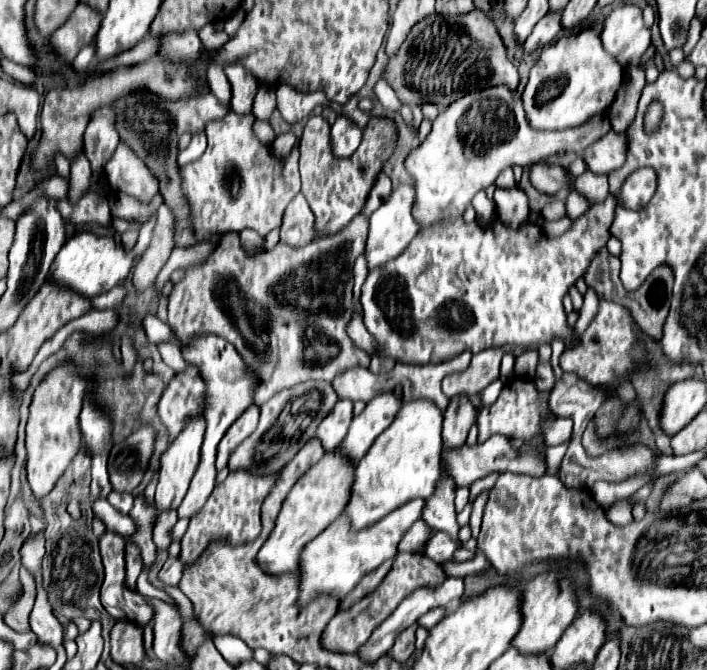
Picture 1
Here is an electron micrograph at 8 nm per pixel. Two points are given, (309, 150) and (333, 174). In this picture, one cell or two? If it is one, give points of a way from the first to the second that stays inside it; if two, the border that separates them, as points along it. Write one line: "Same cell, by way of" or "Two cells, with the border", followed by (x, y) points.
Same cell, by way of (311, 159)

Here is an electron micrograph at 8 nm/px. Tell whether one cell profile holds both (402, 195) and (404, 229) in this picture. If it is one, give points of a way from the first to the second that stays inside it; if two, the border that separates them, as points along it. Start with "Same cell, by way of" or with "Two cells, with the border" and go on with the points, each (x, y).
Same cell, by way of (401, 211)

